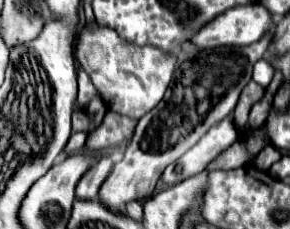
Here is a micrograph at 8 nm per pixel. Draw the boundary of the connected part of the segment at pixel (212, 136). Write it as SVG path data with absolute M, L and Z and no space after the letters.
M225 116L221 124L215 124L215 128L211 128L199 140L199 144L195 144L189 152L185 152L185 156L181 156L177 162L167 166L161 180L171 186L203 172L209 166L209 162L215 160L215 156L219 156L223 150L227 150L231 144L237 142L237 136L239 132L235 128L233 116Z

